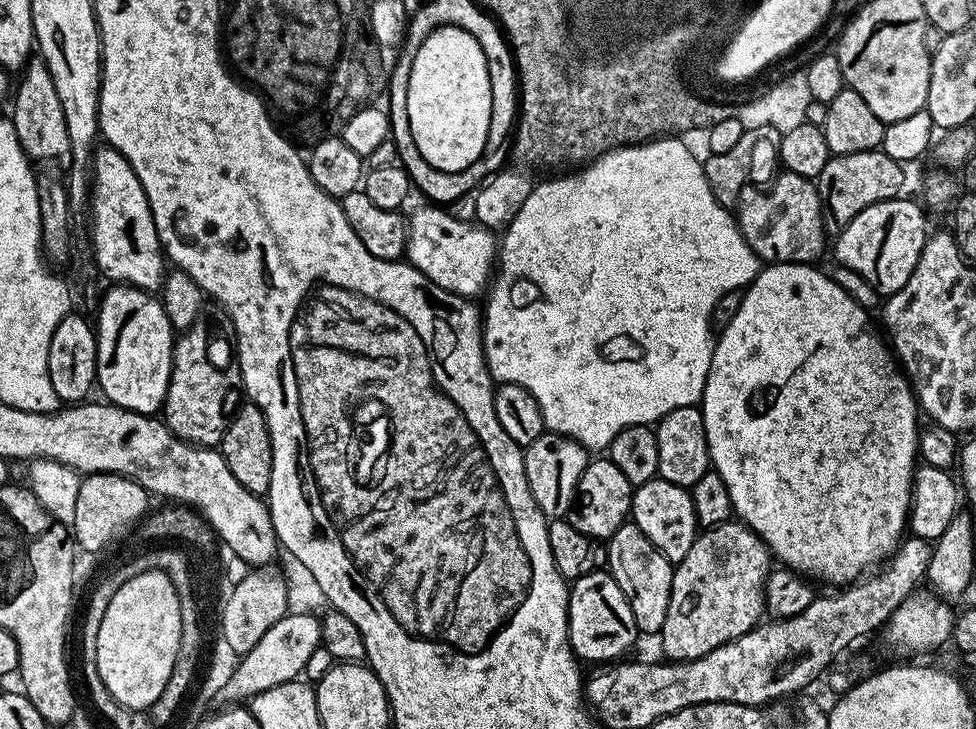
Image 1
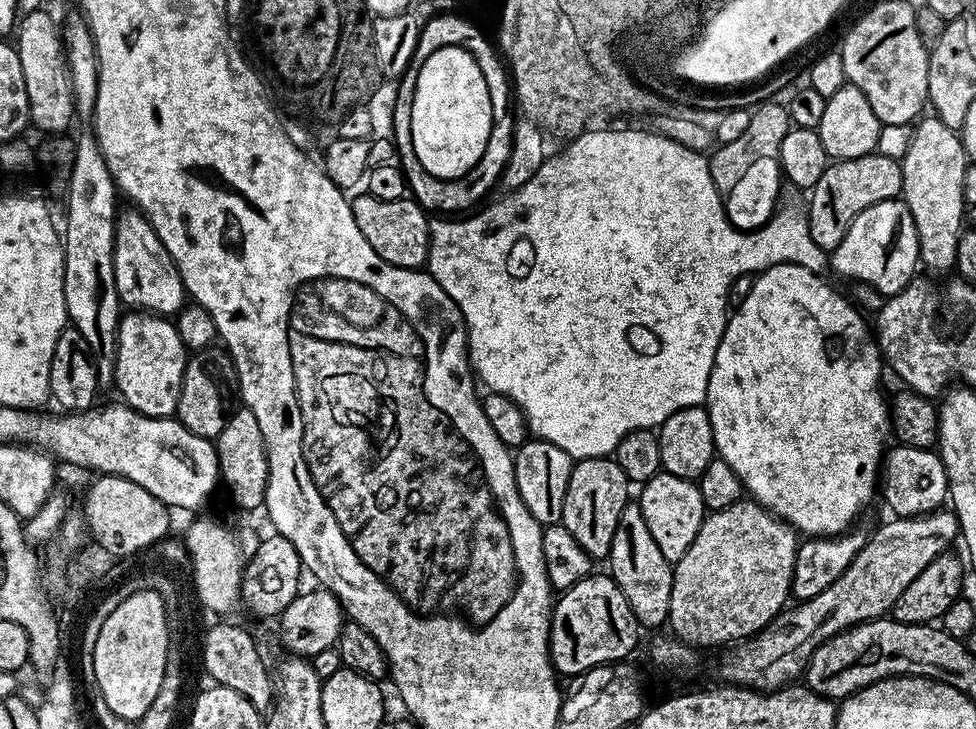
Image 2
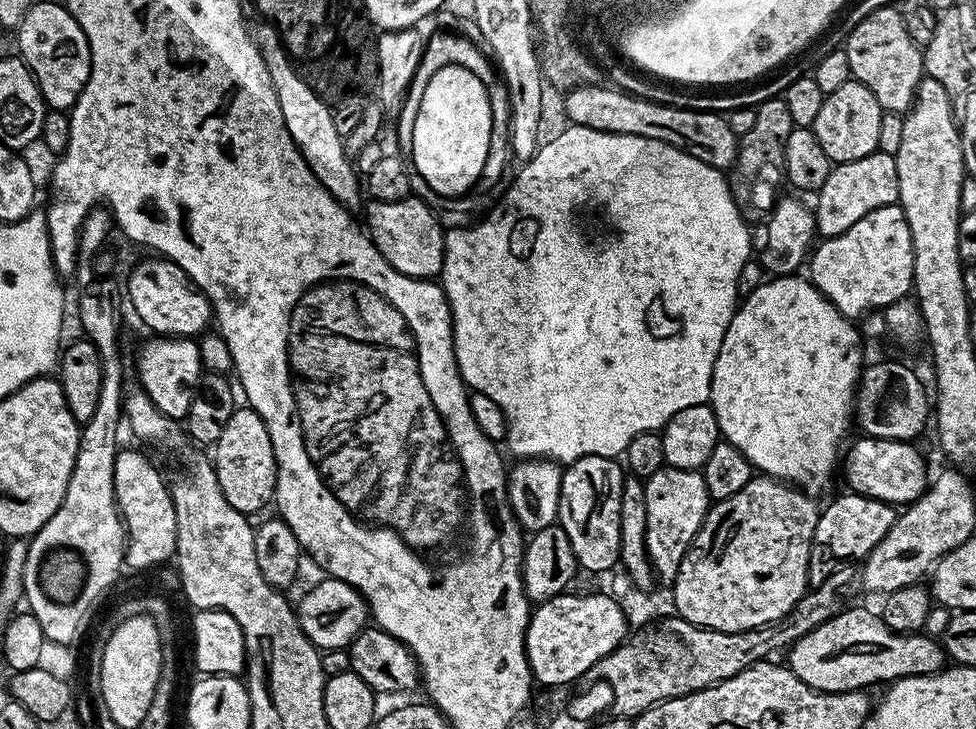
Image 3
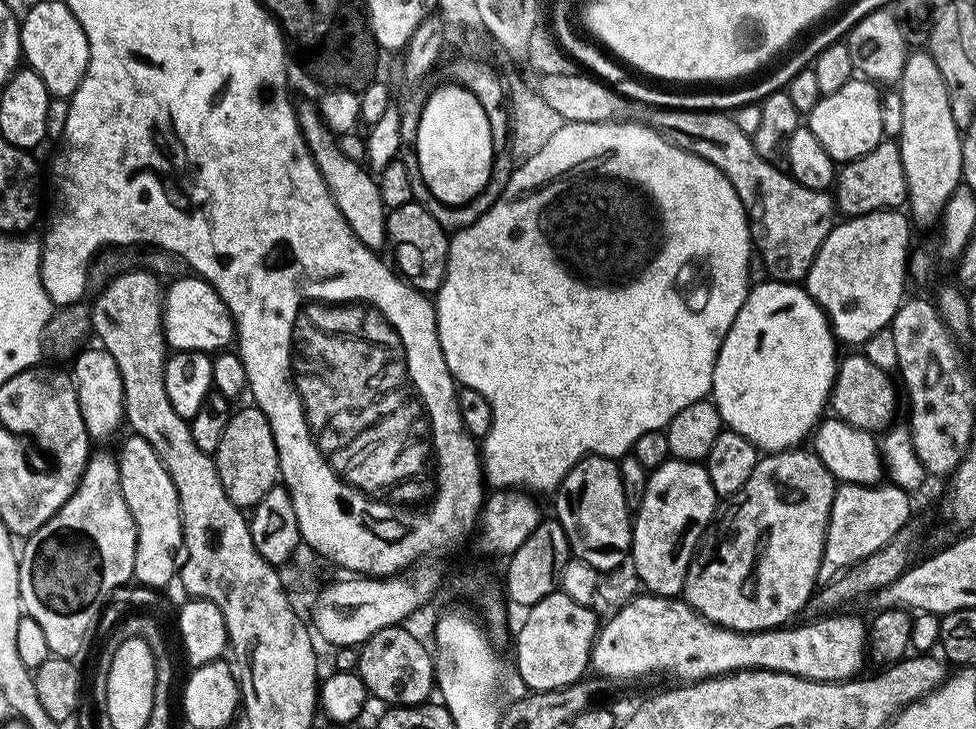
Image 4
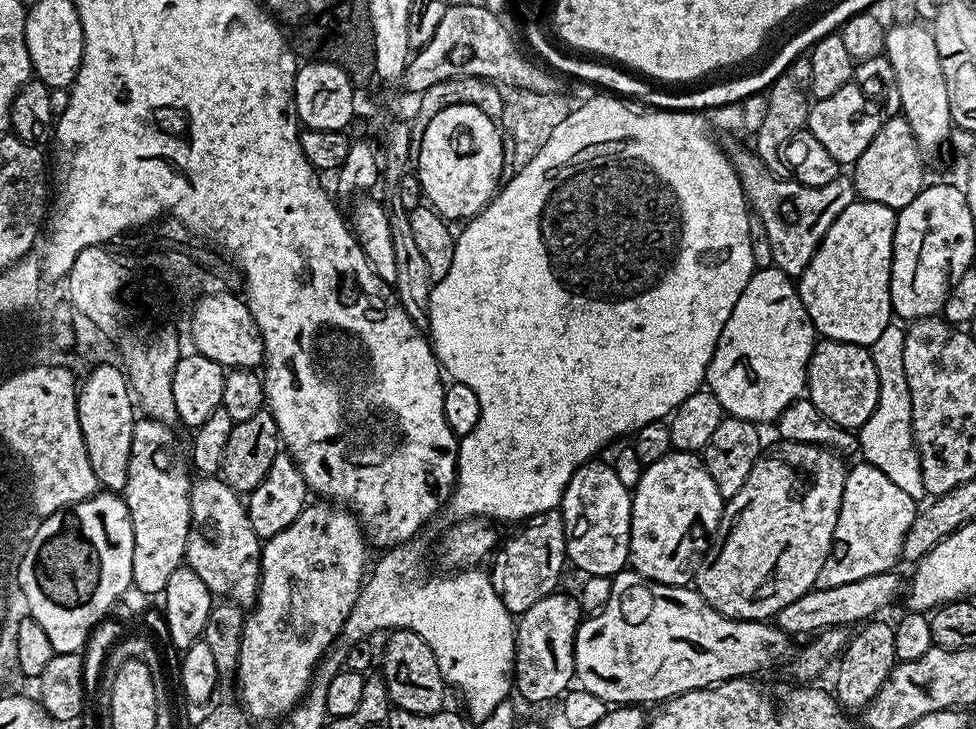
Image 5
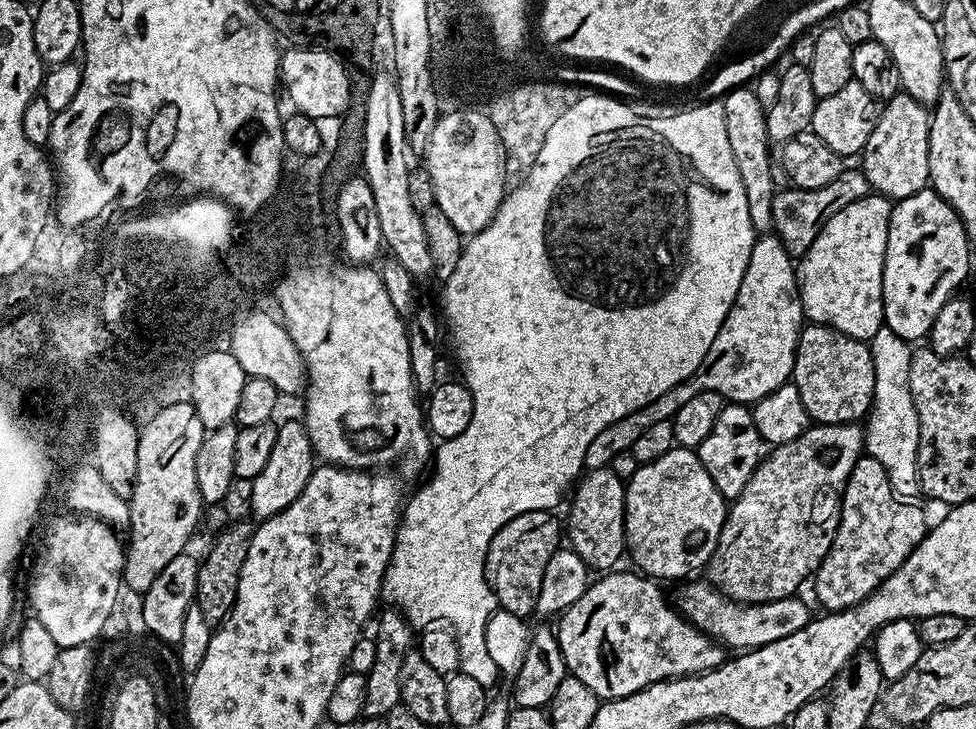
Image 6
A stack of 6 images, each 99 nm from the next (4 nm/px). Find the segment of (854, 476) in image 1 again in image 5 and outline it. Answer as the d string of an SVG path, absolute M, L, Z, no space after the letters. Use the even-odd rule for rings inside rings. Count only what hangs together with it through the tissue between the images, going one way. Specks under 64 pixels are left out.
M757 268L750 282L742 290L742 298L734 305L734 314L726 318L718 346L712 355L706 377L707 391L712 392L722 402L725 413L750 420L757 426L764 426L767 420L779 421L780 415L805 395L808 383L808 363L818 343L816 327L802 306L799 287L779 268Z

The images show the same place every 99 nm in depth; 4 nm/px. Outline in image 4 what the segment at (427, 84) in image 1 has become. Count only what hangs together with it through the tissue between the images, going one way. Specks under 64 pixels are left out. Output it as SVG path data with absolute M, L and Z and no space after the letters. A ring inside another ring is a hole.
M461 85L435 87L420 110L414 149L421 178L434 198L449 205L467 203L487 186L492 170L494 153L486 110L470 90Z

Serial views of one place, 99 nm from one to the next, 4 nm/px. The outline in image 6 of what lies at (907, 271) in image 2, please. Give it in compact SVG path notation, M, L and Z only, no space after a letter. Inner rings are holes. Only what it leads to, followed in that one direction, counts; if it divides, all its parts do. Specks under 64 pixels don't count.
M879 194L850 202L846 210L834 214L822 226L810 250L799 257L795 265L796 288L811 323L825 324L861 342L868 342L885 325L883 266L892 206L893 201Z

